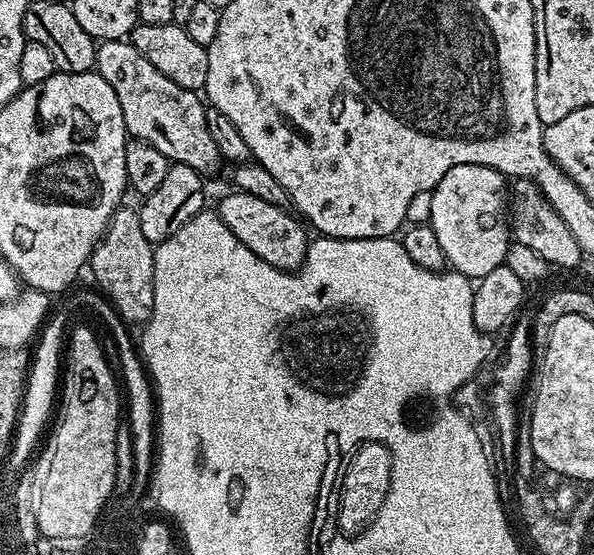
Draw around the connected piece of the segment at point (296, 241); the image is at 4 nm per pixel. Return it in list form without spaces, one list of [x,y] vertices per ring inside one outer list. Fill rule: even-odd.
[[[230,191],[230,194],[216,206],[218,218],[225,223],[228,231],[232,231],[232,235],[236,235],[236,239],[240,239],[240,243],[244,243],[244,247],[248,247],[256,256],[264,259],[264,263],[285,273],[294,273],[307,264],[308,229],[293,212],[290,214],[285,213],[286,211],[281,205],[273,205],[264,199],[256,199],[256,195],[248,195],[241,191]]]

